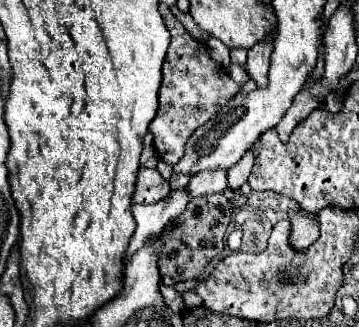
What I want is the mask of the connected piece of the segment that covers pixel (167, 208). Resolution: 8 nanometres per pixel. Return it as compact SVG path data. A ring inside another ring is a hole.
M180 188L180 190L172 190L170 196L166 196L164 200L160 202L154 202L154 204L134 204L132 208L132 214L138 222L136 226L136 232L130 240L130 246L128 246L128 252L126 252L126 260L144 246L146 238L150 234L160 234L164 230L164 226L174 220L178 214L182 214L186 210L186 204L190 202L190 194L186 188Z

